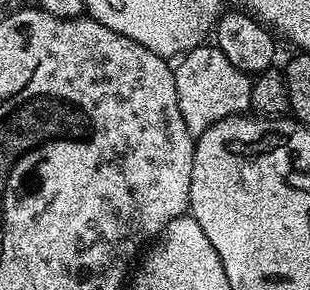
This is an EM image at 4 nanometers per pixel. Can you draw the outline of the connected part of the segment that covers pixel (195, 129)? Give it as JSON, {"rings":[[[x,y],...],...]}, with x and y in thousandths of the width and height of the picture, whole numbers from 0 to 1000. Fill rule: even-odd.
{"rings":[[[694,152],[632,159],[610,172],[565,217],[561,252],[574,372],[587,372],[587,414],[600,414],[600,441],[623,469],[665,455],[665,441],[703,428],[703,414],[784,397],[813,362],[813,269],[755,234],[755,221],[729,207]]]}

